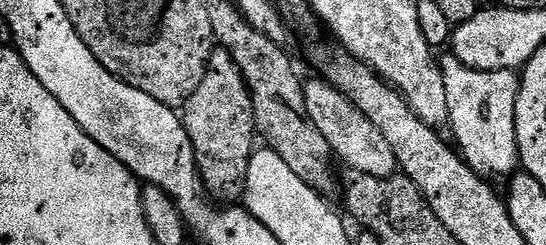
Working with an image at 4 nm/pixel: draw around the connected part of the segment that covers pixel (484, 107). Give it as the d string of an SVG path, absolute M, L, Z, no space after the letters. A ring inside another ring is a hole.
M447 54L441 60L445 98L449 102L449 128L455 131L454 143L464 160L474 172L484 178L507 176L514 168L520 167L519 147L515 141L515 99L519 93L519 80L514 71L478 72L476 68L465 66L454 54Z

